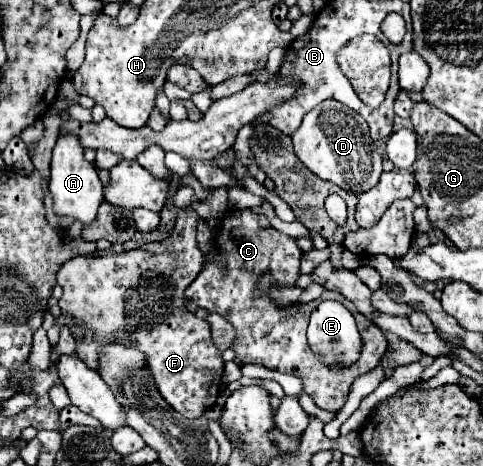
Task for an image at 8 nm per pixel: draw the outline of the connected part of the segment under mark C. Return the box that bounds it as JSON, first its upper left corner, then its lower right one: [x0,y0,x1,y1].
[184,208,388,414]

